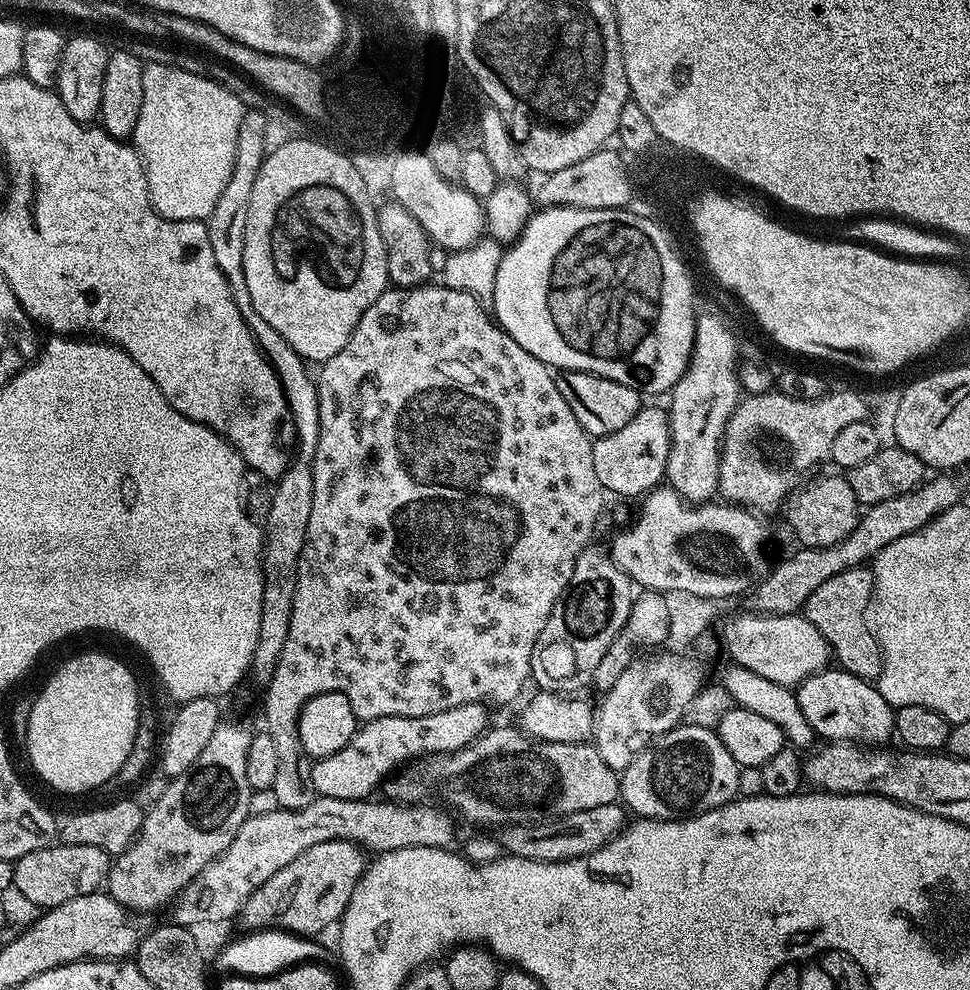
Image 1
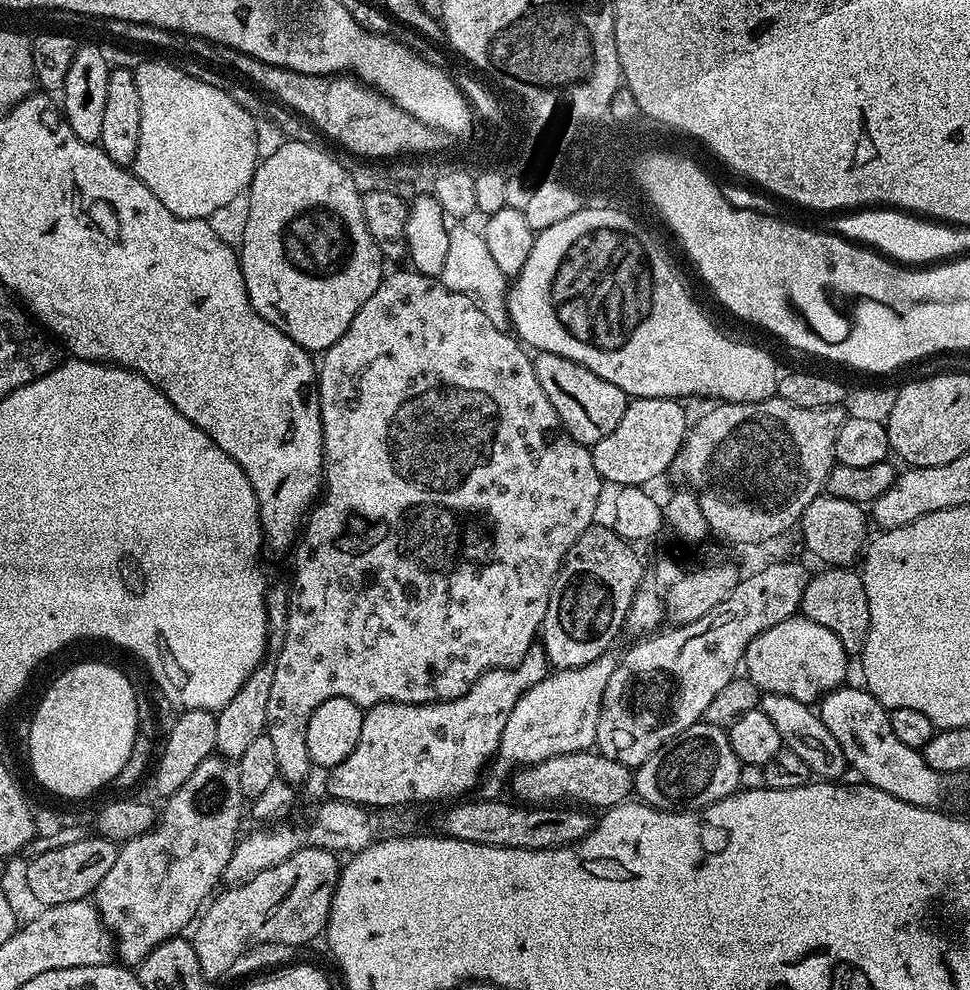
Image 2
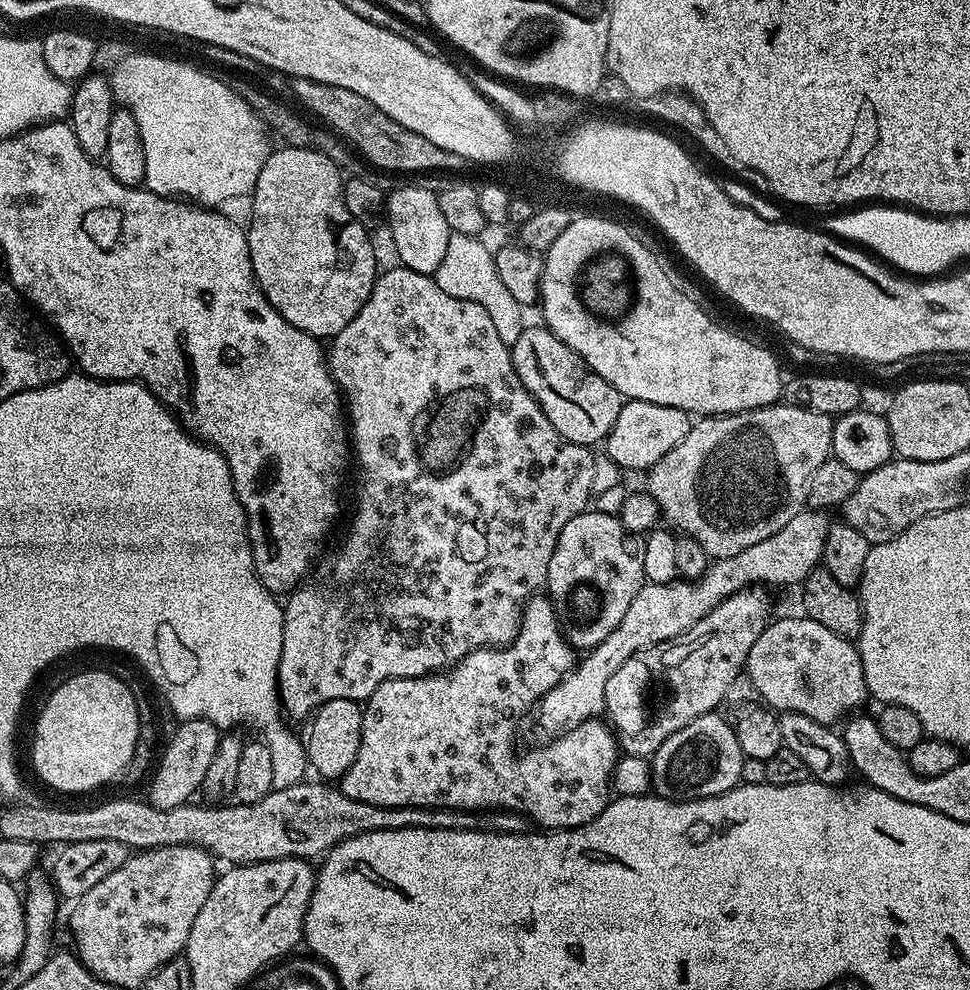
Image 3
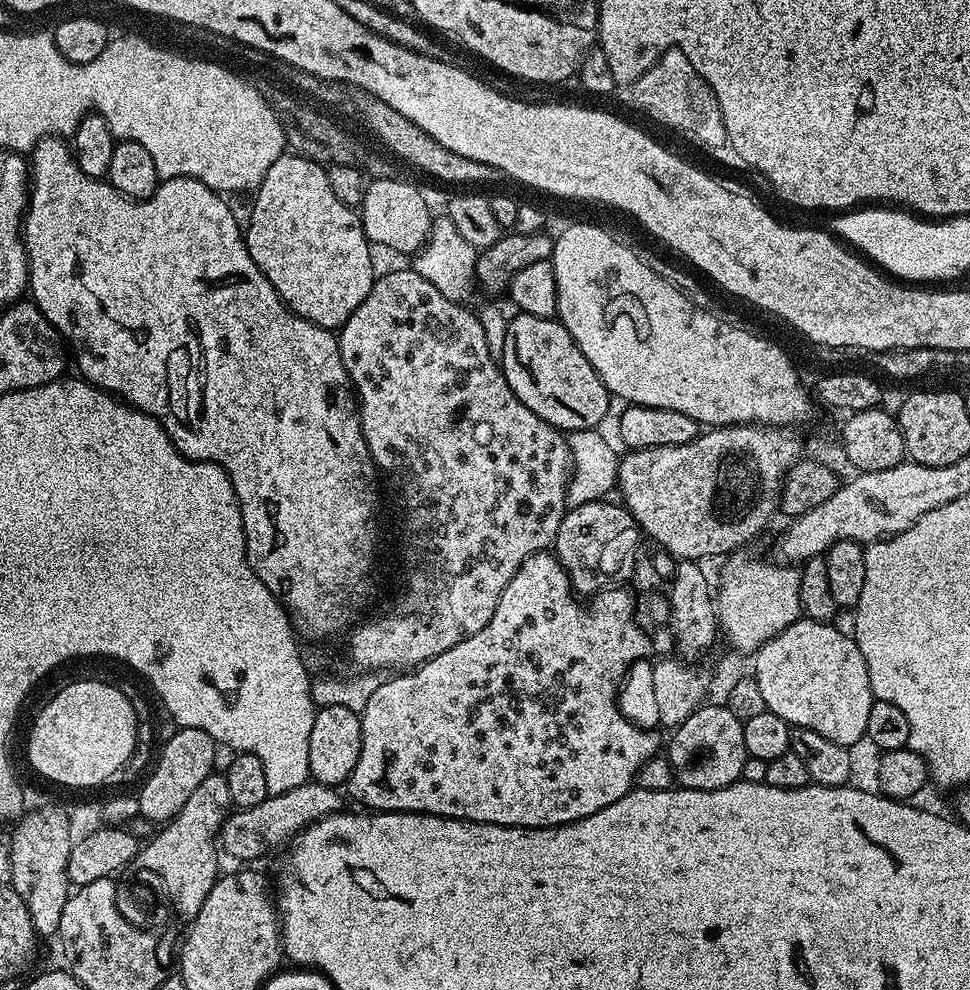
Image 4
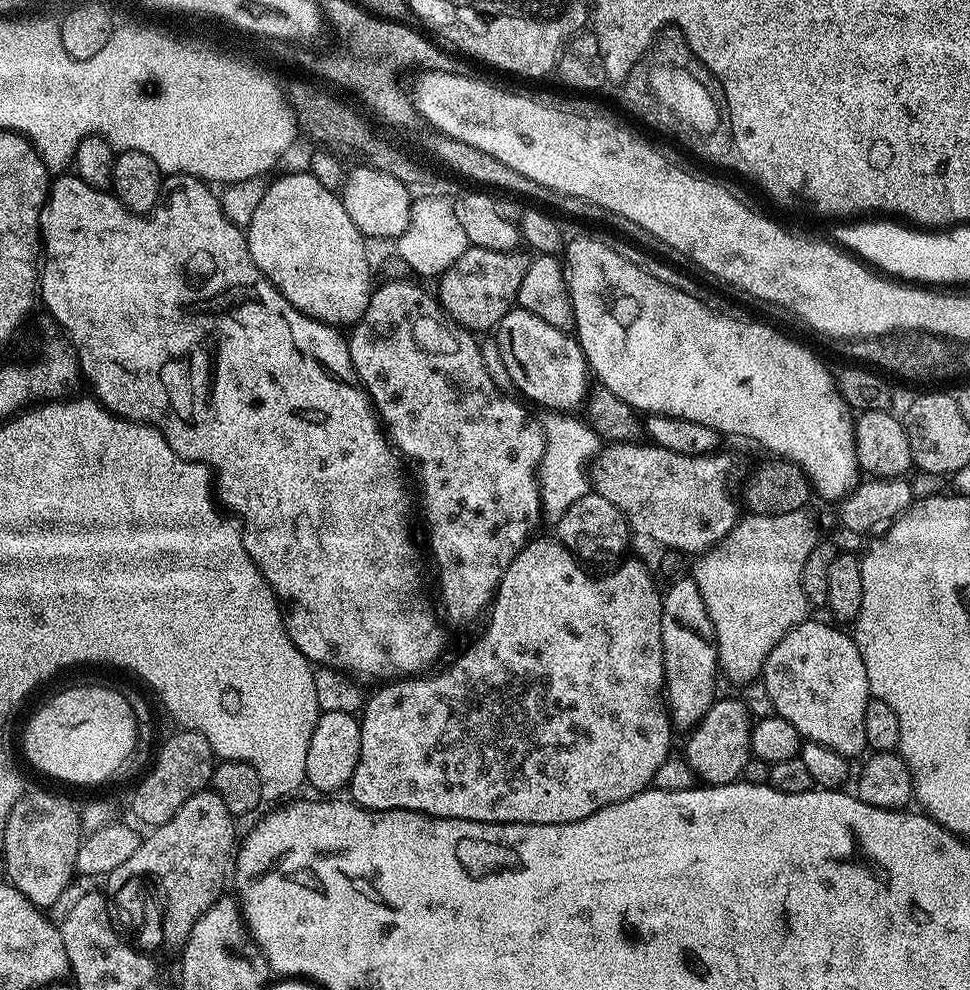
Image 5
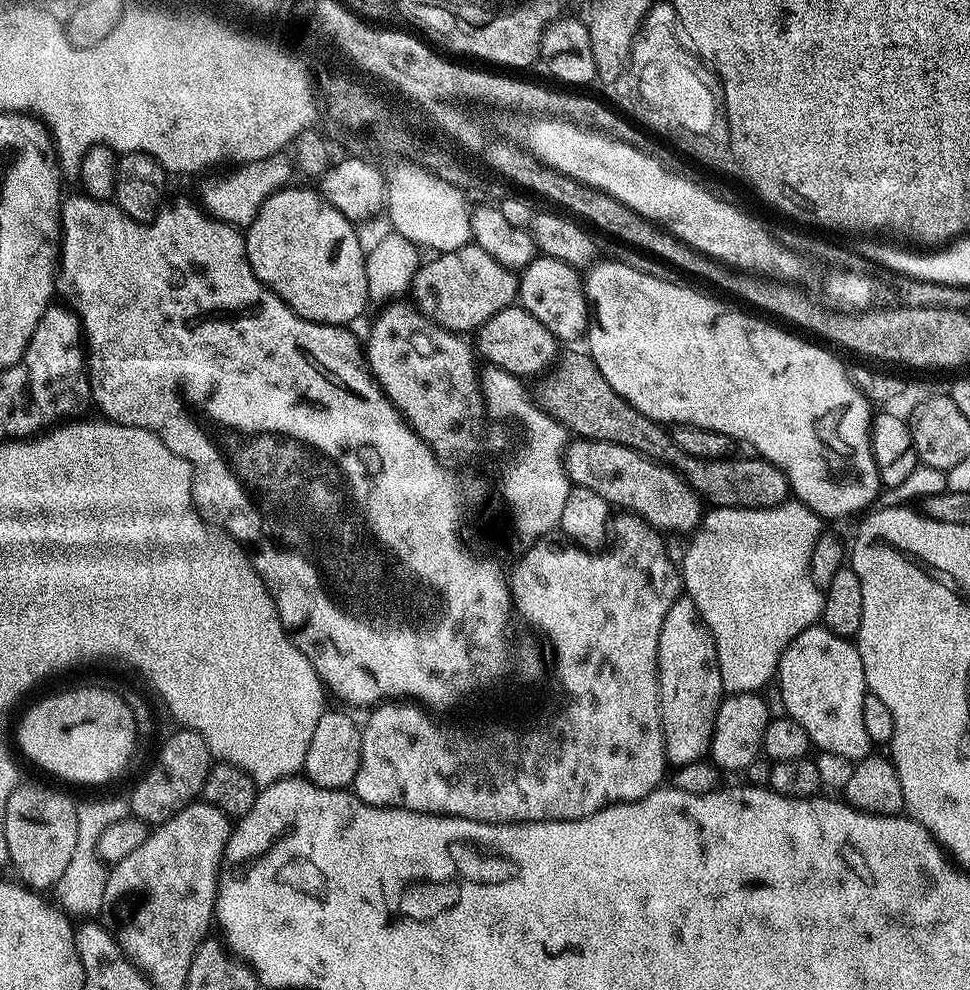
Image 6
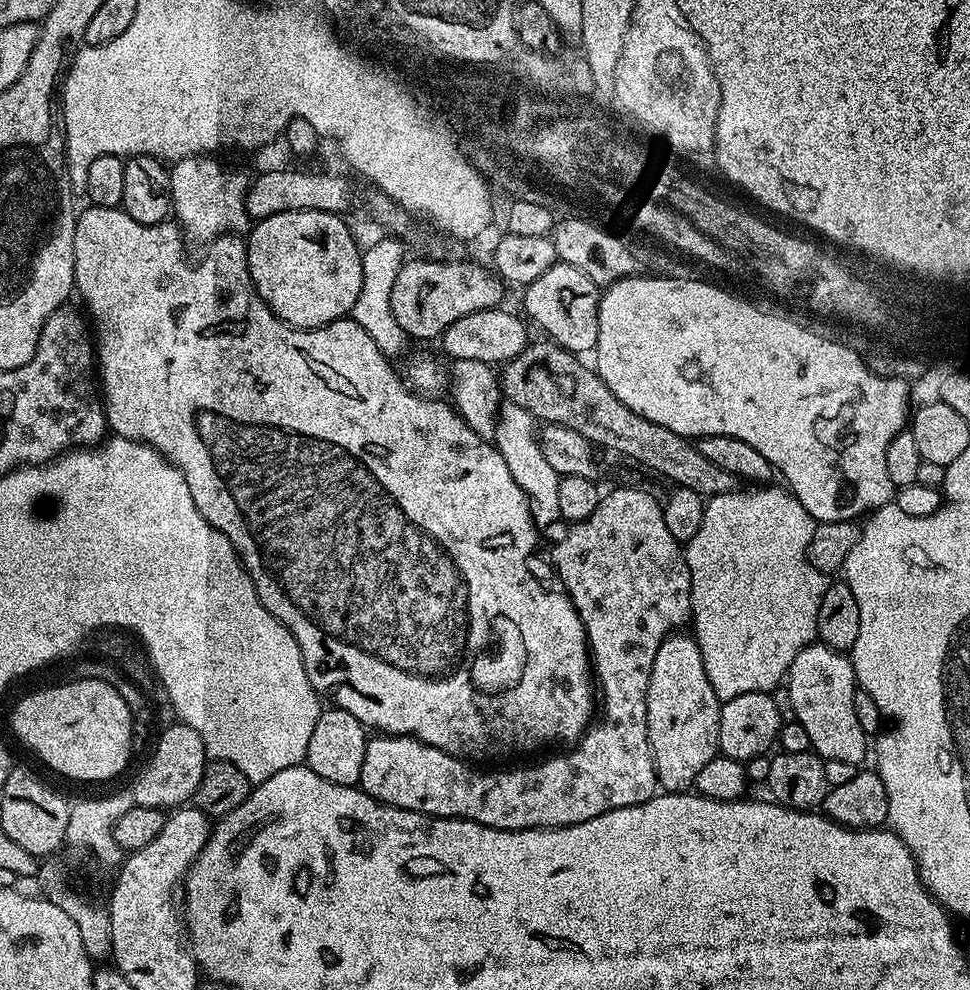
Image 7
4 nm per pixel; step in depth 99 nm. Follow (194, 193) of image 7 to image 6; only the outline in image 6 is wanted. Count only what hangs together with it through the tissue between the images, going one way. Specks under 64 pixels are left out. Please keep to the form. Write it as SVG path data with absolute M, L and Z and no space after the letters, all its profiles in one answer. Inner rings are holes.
M275 152L261 160L241 164L225 172L228 172L225 176L212 176L201 186L199 203L212 219L244 230L254 222L268 196L293 183L293 157L284 152Z

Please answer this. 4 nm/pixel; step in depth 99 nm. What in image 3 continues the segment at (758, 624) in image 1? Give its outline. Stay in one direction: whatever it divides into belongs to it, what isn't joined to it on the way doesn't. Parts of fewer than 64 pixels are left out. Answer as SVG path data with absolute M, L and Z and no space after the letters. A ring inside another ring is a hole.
M800 614L790 617L789 620L773 619L768 627L762 630L758 642L750 646L746 673L757 687L761 701L769 709L777 713L806 714L806 718L814 718L814 722L819 724L835 725L835 720L843 721L849 714L863 709L860 707L864 700L869 699L866 678L862 674L859 647L853 641L834 634L834 630L826 630L826 626Z

